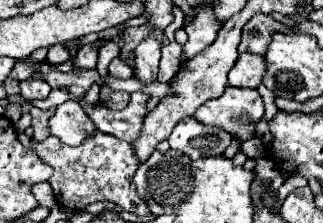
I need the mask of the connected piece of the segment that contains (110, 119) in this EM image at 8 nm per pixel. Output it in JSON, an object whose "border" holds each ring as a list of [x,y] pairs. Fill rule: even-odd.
{"border":[[[134,91],[134,93],[130,93],[128,107],[122,111],[114,111],[114,109],[108,109],[104,105],[92,107],[92,105],[84,103],[84,99],[80,99],[78,103],[84,107],[88,117],[94,121],[94,125],[100,131],[110,133],[110,135],[118,137],[120,141],[134,143],[142,133],[148,99],[150,99],[150,95],[146,95],[144,91]]]}

